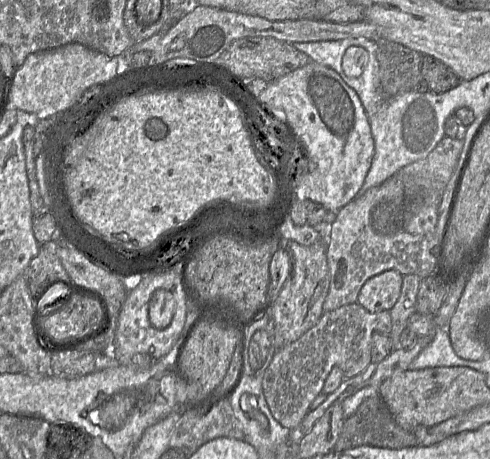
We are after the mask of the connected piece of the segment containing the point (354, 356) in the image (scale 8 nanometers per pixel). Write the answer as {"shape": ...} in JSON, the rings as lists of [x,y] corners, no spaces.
{"shape":[[[358,303],[342,306],[323,313],[319,322],[296,341],[278,349],[262,376],[262,389],[273,417],[285,428],[294,429],[308,413],[308,408],[318,394],[334,366],[338,366],[344,378],[362,372],[371,363],[371,347],[374,334],[390,336],[392,320],[390,311],[371,313]]]}

